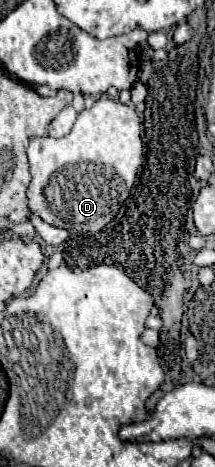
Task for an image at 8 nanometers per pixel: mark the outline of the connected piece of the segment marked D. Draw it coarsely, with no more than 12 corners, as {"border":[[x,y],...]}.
{"border":[[101,96],[31,138],[31,212],[97,234],[145,160],[133,104]]}

